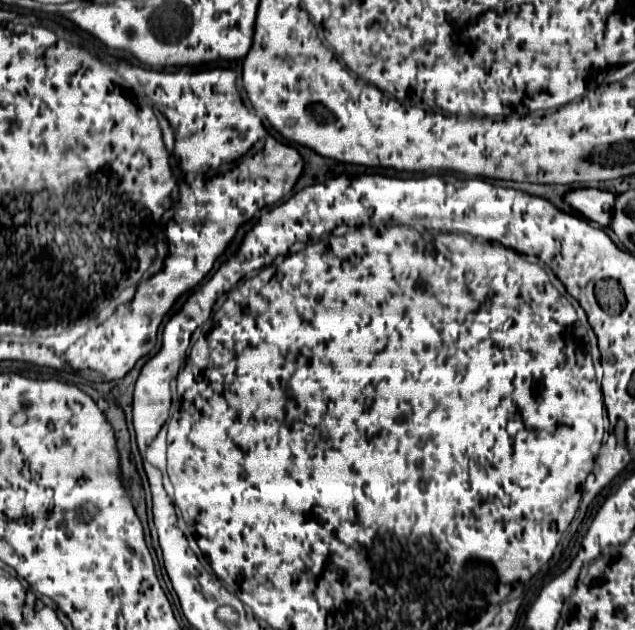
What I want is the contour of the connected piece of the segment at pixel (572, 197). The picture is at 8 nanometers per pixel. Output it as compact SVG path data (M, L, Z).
M578 188L566 194L566 204L584 214L588 220L598 222L602 228L608 228L612 222L616 196L598 188Z

